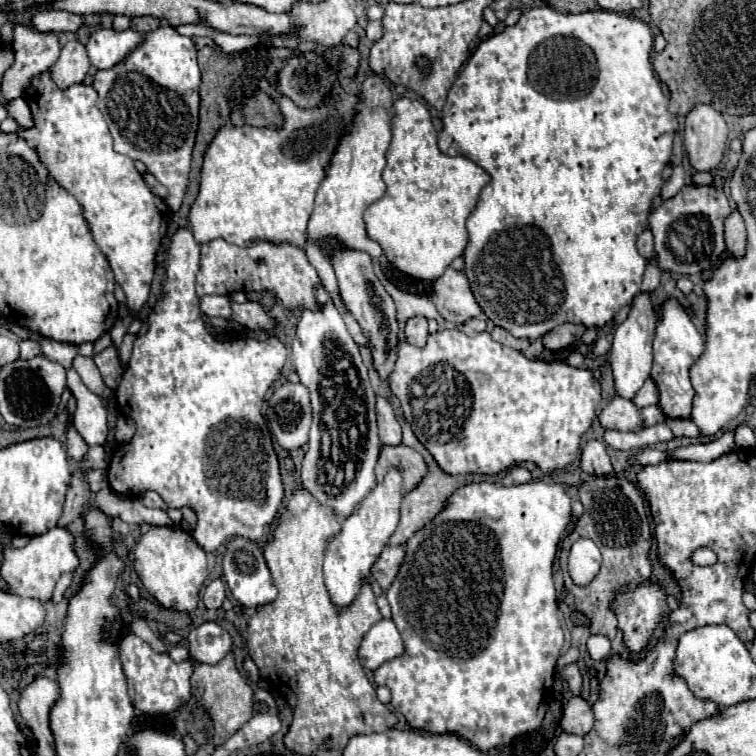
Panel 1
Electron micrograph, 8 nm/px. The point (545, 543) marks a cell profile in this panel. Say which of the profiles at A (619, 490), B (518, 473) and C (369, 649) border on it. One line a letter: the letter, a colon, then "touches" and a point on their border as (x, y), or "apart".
A: touches (559, 543)
B: touches (513, 484)
C: touches (402, 642)

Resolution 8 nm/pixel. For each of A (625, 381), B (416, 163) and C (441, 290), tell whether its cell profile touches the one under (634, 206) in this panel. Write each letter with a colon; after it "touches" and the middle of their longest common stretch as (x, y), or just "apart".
A: touches (633, 296)
B: touches (480, 191)
C: touches (472, 292)

